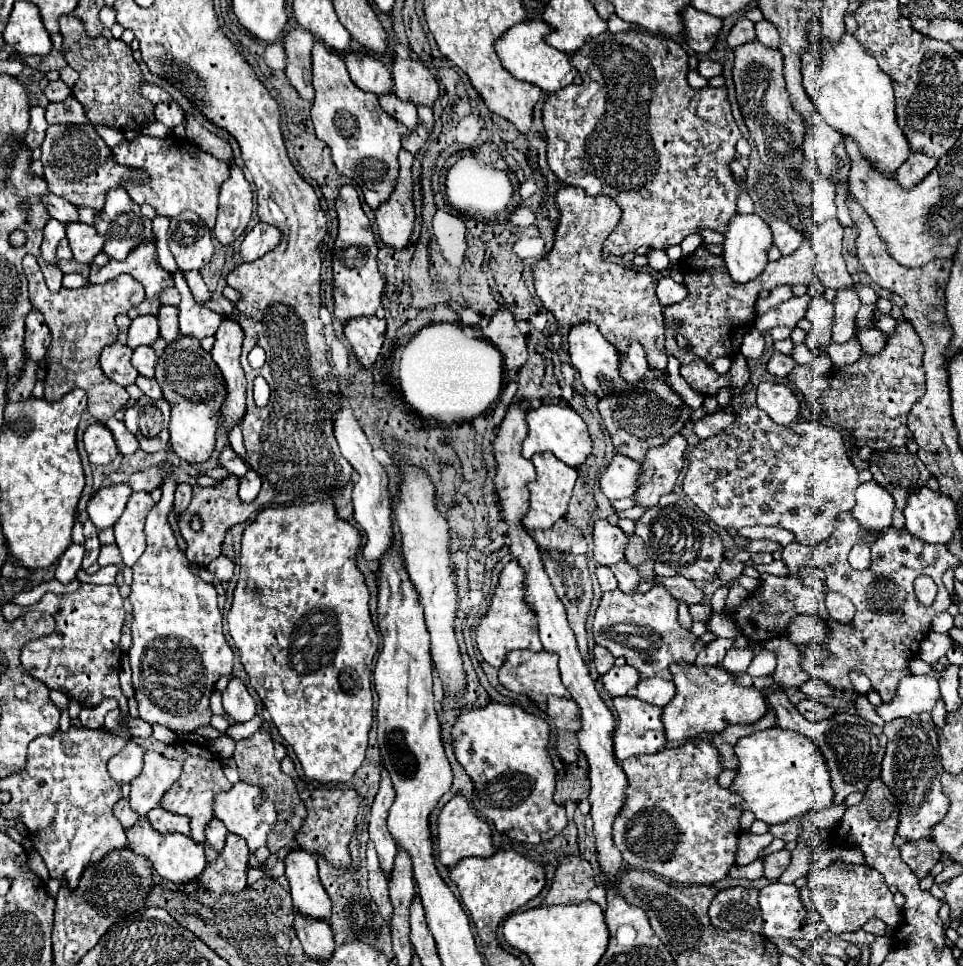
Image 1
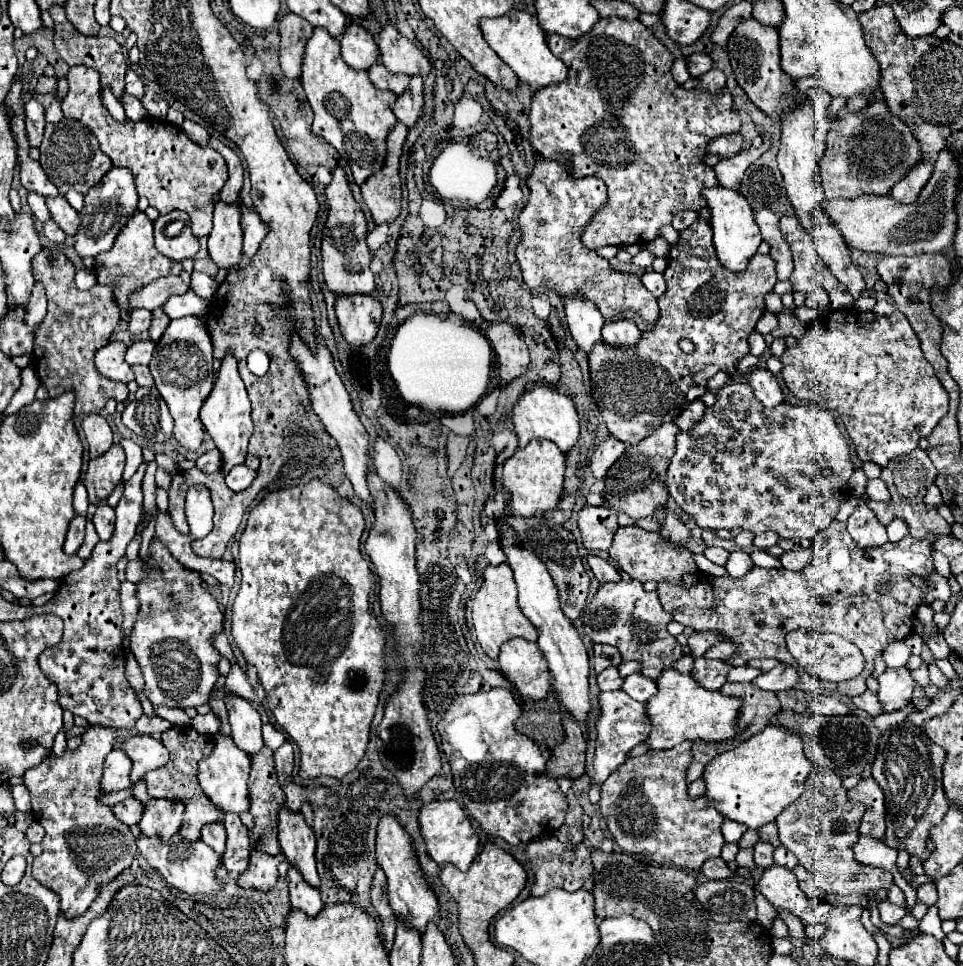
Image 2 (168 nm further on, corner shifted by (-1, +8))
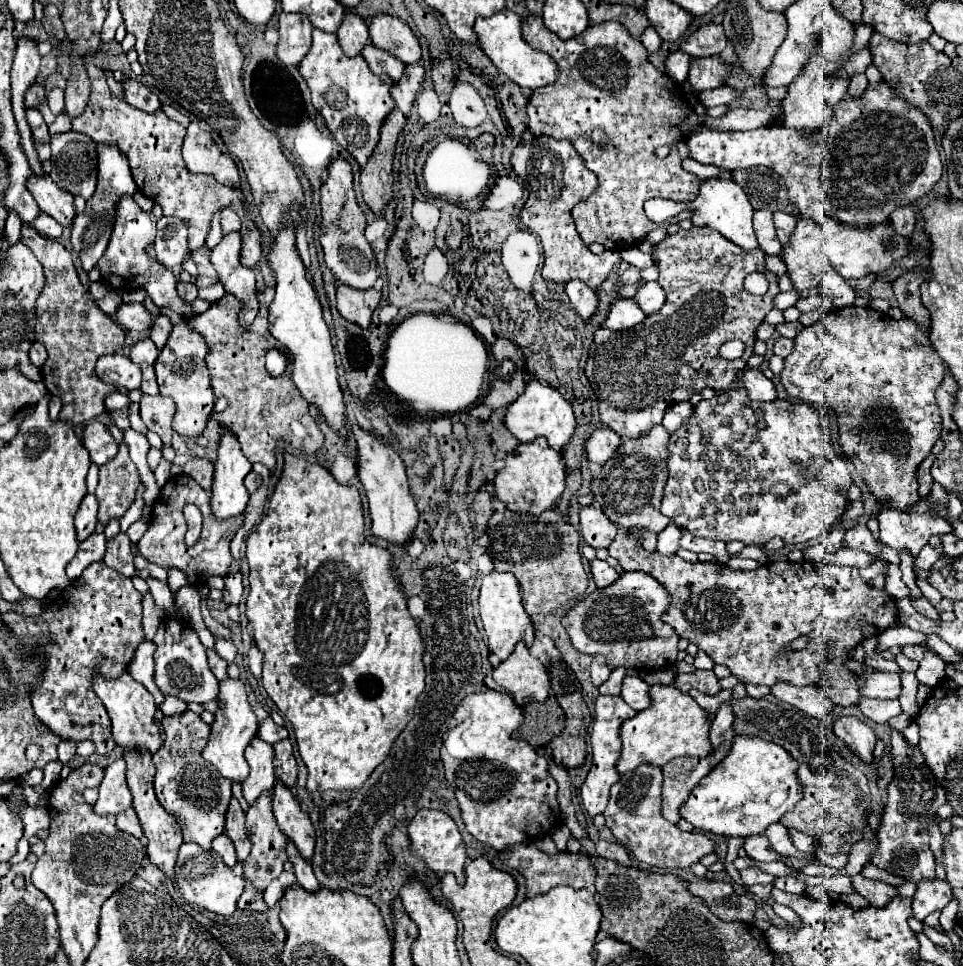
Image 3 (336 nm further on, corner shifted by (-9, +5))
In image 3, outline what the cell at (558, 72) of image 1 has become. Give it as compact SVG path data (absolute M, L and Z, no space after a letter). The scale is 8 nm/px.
M502 10L494 16L486 16L486 18L478 18L474 24L474 30L478 34L478 42L480 48L484 50L484 54L496 64L496 68L500 68L512 82L516 82L522 88L542 88L542 86L550 86L556 82L558 78L558 64L554 64L554 60L542 52L542 50L534 50L532 46L528 46L522 38L522 18L516 12L510 10Z

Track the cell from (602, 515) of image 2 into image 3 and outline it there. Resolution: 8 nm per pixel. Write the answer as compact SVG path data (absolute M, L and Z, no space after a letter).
M586 506L580 510L580 532L592 548L608 548L618 534L618 526L614 526L600 508Z

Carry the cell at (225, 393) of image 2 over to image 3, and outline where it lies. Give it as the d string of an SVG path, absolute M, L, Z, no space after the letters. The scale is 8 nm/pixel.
M220 426L220 448L214 464L212 484L212 512L218 518L228 518L244 512L248 504L248 490L244 476L252 470L252 462L242 454L238 436L228 428Z

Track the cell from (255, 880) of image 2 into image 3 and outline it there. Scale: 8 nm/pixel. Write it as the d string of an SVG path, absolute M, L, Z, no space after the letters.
M246 882L244 892L238 900L238 908L248 908L248 910L268 910L266 902L264 902L264 892L262 894L254 894L254 890L250 890L250 882Z

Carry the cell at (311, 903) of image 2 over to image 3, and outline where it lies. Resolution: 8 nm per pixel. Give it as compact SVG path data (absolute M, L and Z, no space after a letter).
M288 840L288 860L294 864L294 874L296 874L296 878L298 878L298 886L302 886L304 890L308 890L308 892L316 892L316 890L320 890L320 884L318 884L318 880L316 880L316 876L314 876L314 872L312 872L312 866L310 866L310 862L306 862L302 856L300 856L300 852L296 850L296 846Z

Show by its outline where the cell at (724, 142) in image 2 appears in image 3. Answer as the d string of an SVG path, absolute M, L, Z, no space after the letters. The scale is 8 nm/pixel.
M886 82L878 86L868 86L860 98L844 96L834 108L834 116L828 126L818 134L802 134L786 126L764 126L748 132L718 132L700 130L690 134L686 140L690 156L702 164L714 164L726 172L750 166L770 166L786 180L790 200L800 214L812 216L816 222L822 216L836 218L850 226L870 226L886 222L886 218L898 208L920 200L942 176L940 152L934 142L934 132L930 122L920 110L908 106L898 98Z

